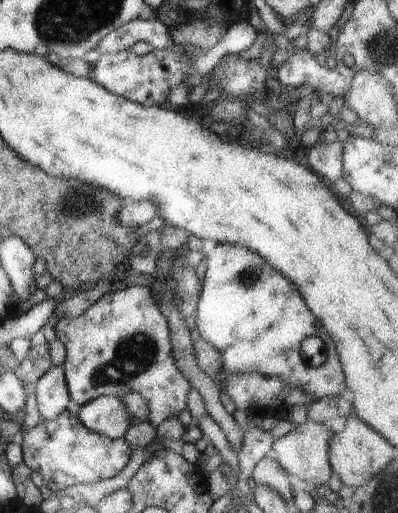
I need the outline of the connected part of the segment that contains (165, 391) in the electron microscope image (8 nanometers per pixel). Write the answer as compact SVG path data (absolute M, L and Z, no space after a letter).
M128 286L121 291L102 294L79 317L59 318L55 323L55 338L64 347L60 368L63 370L69 401L67 409L75 413L85 402L98 395L110 395L119 399L125 392L139 394L149 410L147 420L157 427L165 418L176 417L187 408L187 395L191 384L176 368L168 341L168 325L158 310L149 288Z

